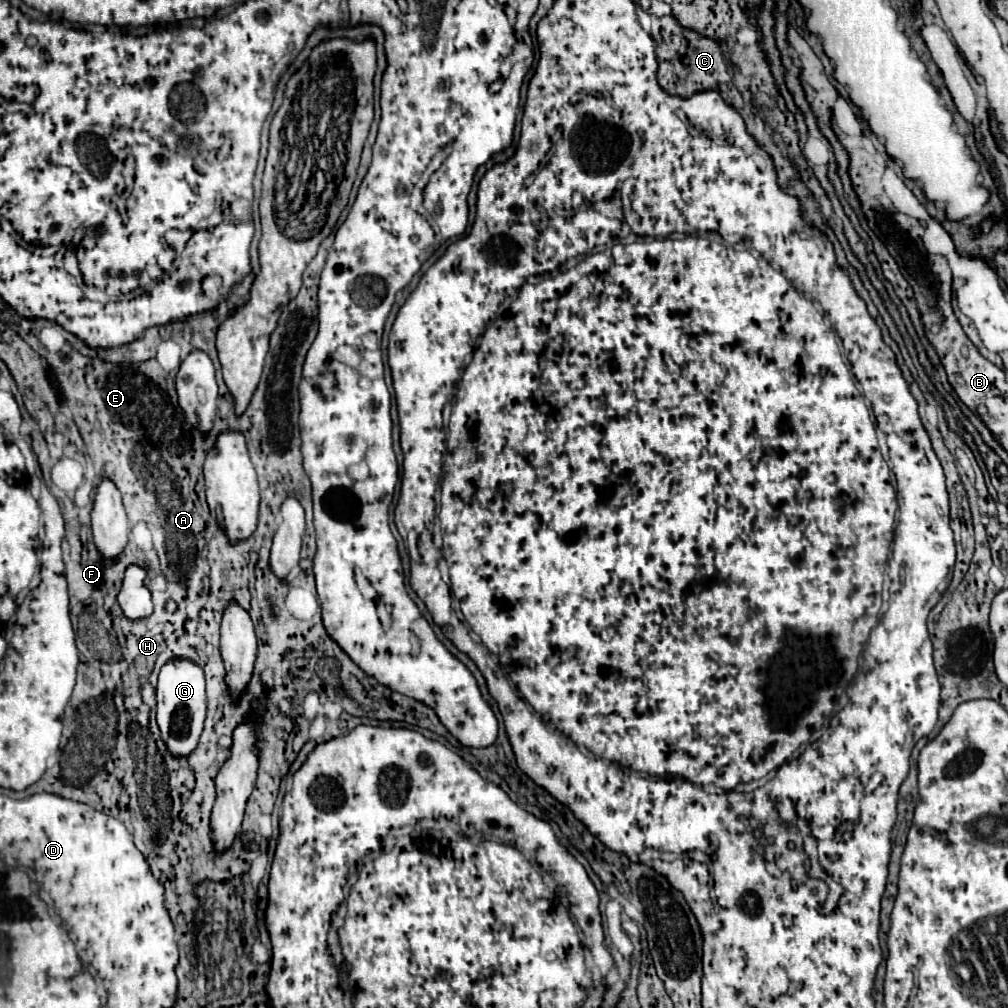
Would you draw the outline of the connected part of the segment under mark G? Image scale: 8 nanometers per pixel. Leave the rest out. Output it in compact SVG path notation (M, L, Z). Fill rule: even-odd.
M173 656L167 664L163 664L157 682L157 724L161 736L175 756L187 756L195 746L203 732L207 712L207 688L205 688L205 672L193 660L183 656Z

